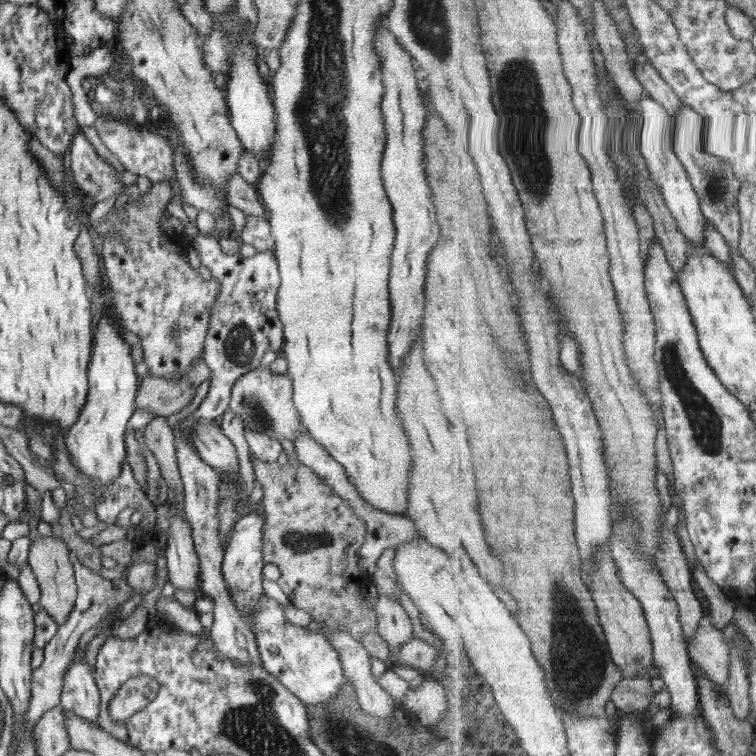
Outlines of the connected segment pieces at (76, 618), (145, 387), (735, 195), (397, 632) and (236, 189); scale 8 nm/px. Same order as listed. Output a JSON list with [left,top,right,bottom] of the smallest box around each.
[[23,553,126,728],[136,358,210,416],[675,103,744,247],[373,596,414,662],[225,174,268,218]]

